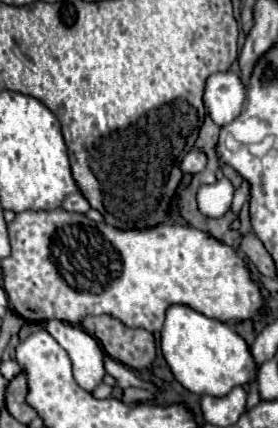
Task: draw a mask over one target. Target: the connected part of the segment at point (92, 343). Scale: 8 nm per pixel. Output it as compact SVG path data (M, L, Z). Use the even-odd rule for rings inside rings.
M59 319L45 321L45 329L69 353L73 361L73 377L77 385L85 391L93 391L105 375L103 351L97 339L85 333L81 327L63 323Z

